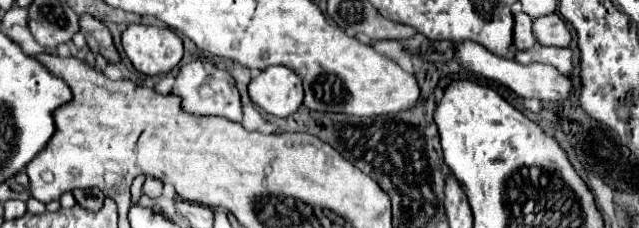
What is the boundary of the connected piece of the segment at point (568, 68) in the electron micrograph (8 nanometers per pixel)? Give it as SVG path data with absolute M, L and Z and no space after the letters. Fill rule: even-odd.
M537 45L537 49L519 51L515 55L515 59L523 65L525 63L549 63L549 65L557 67L563 75L571 75L571 71L573 71L573 53L569 47L559 49L559 47Z

